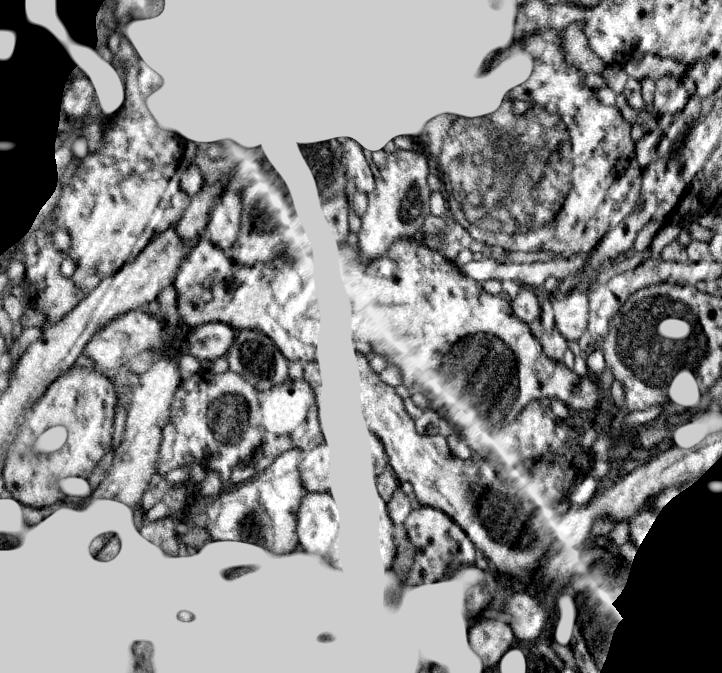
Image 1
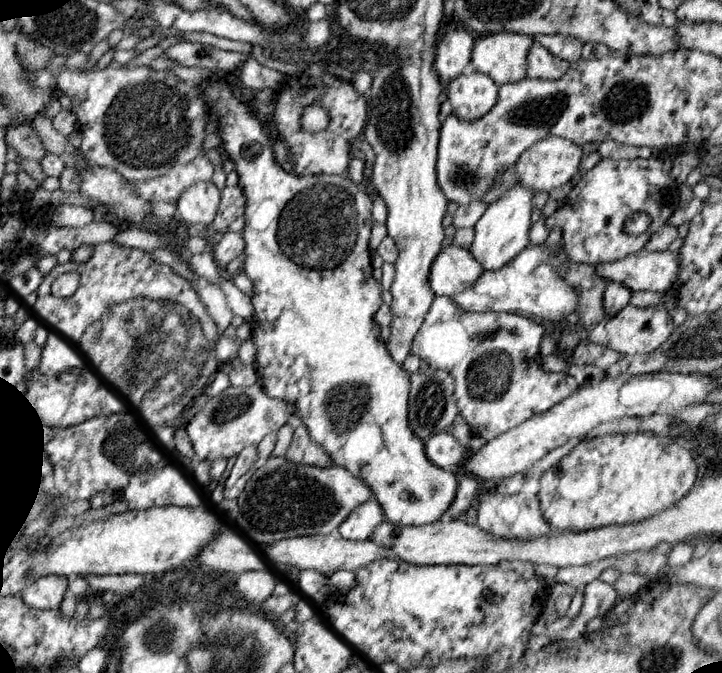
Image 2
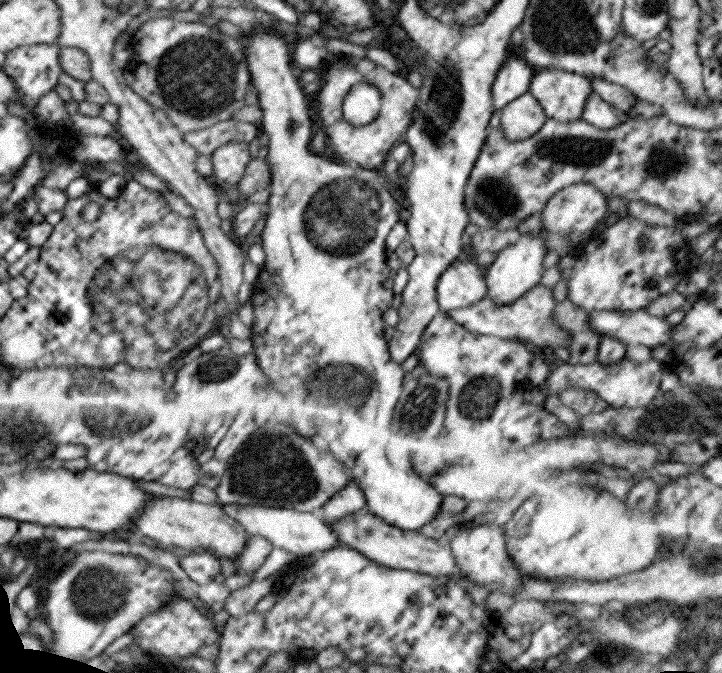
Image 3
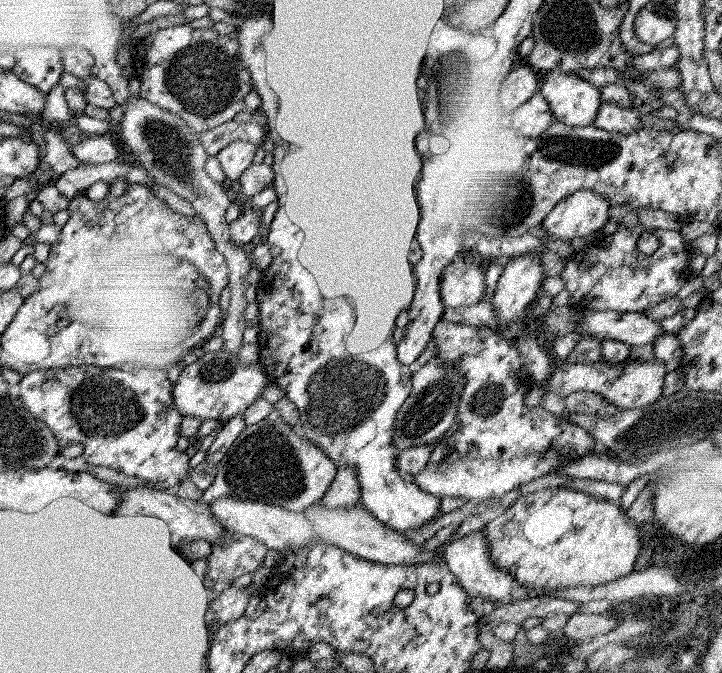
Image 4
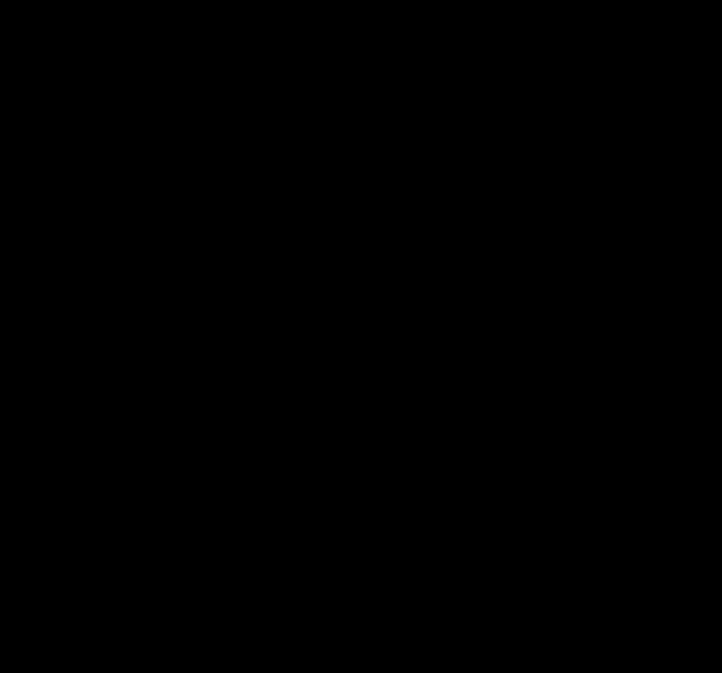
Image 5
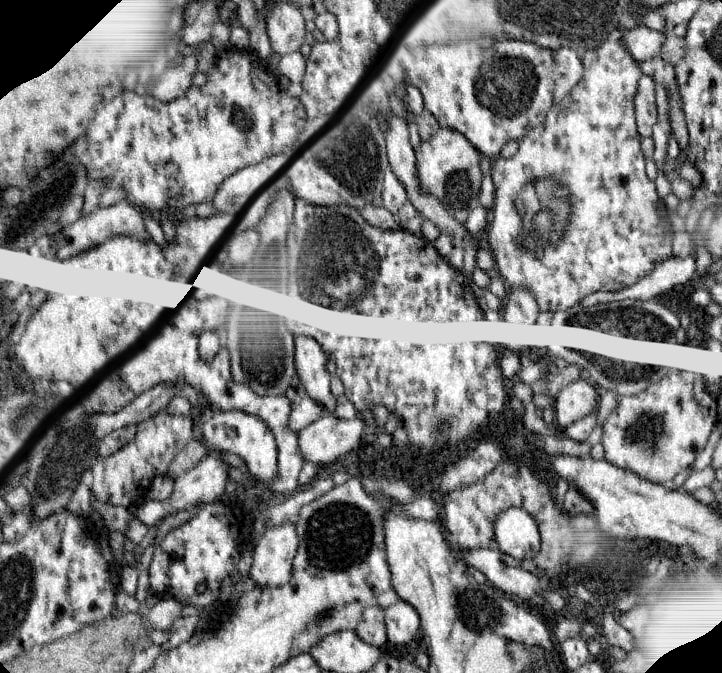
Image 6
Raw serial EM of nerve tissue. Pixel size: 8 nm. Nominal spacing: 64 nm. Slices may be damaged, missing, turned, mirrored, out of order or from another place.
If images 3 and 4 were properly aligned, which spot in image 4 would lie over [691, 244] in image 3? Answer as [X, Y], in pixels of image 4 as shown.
[698, 245]

